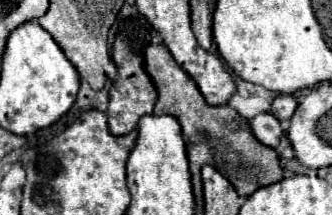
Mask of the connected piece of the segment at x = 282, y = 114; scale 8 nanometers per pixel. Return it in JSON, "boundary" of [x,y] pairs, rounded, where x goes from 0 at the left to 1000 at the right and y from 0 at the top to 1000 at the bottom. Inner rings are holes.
{"boundary":[[[834,442],[828,470],[822,470],[822,507],[816,526],[852,563],[852,553],[877,553],[877,535],[889,526],[895,507],[895,460],[883,442]]]}

